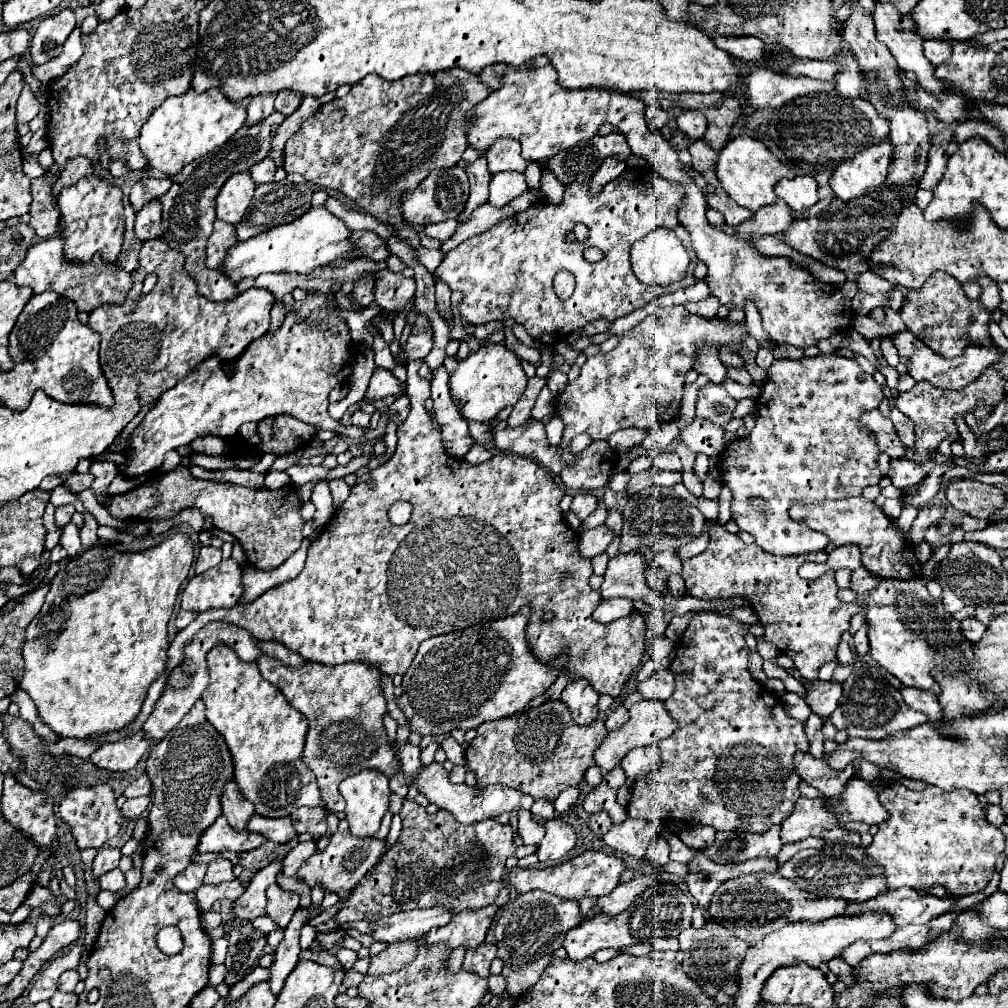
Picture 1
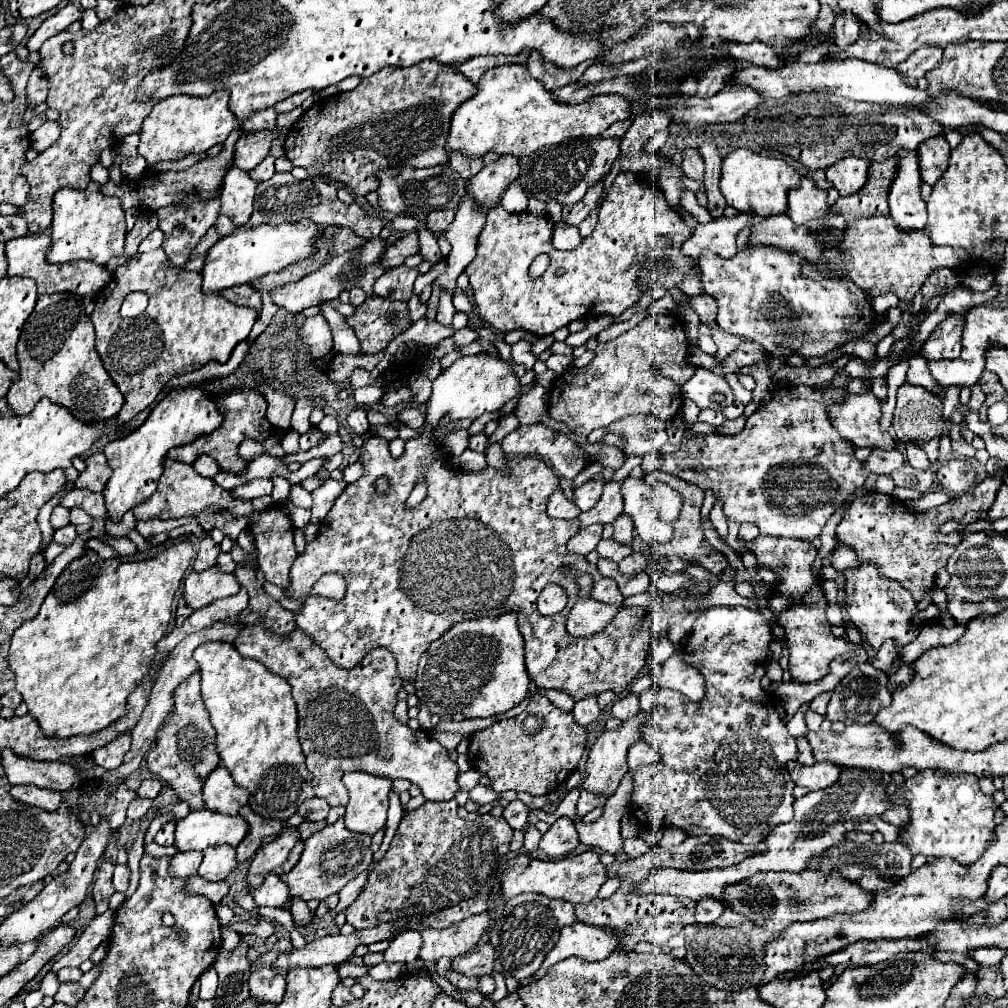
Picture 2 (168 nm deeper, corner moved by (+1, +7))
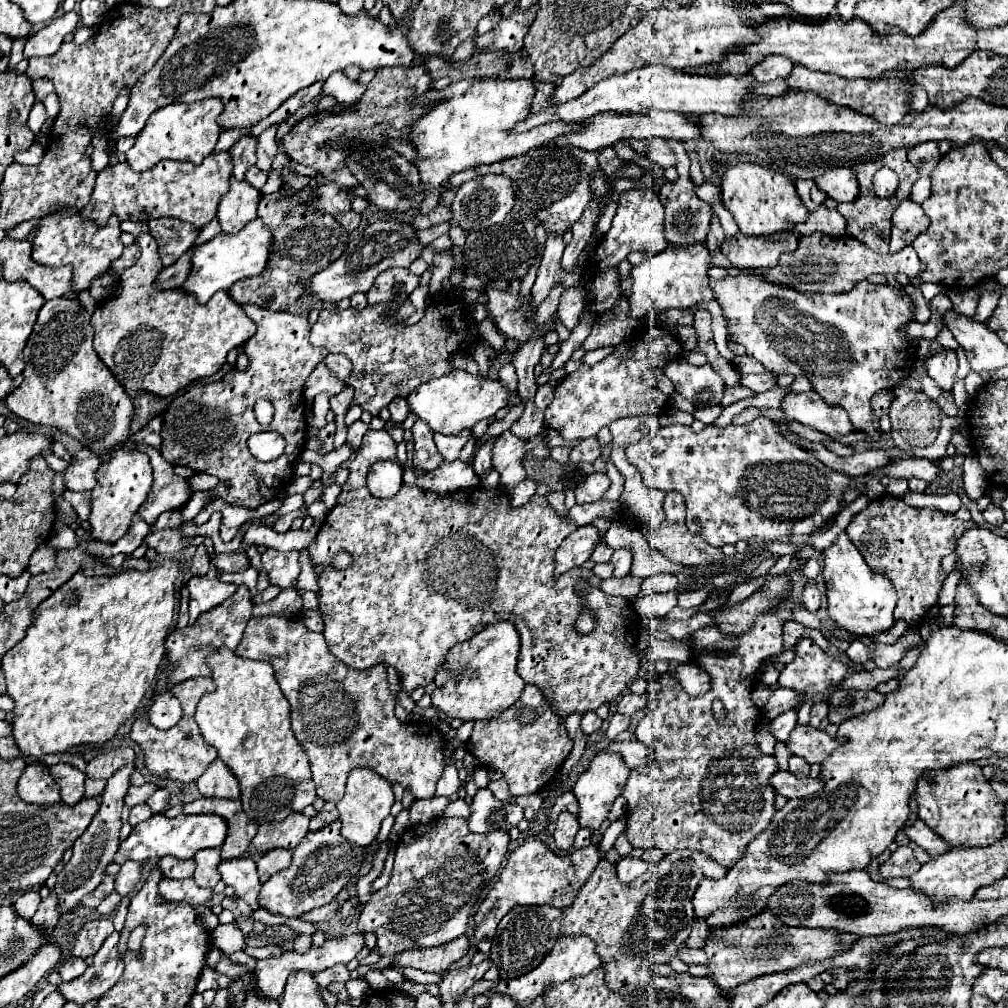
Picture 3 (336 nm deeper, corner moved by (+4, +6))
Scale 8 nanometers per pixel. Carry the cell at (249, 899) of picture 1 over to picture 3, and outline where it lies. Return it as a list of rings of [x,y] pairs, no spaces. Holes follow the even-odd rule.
[[[292,812],[280,822],[266,822],[258,828],[252,844],[256,844],[256,848],[262,852],[270,852],[274,848],[294,850],[298,842],[308,834],[308,822],[310,818],[302,812]]]

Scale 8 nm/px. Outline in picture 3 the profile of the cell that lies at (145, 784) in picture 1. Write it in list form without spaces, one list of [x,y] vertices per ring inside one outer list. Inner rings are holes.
[[[160,788],[152,794],[152,798],[146,802],[154,814],[162,814],[168,808],[168,800],[170,800],[170,792],[166,788]]]

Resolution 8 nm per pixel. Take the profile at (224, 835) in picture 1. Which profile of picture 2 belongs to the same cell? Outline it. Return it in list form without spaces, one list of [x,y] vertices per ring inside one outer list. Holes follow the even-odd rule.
[[[193,811],[177,821],[175,845],[179,851],[205,851],[211,845],[237,847],[247,837],[249,825],[241,815],[223,815],[219,811]]]

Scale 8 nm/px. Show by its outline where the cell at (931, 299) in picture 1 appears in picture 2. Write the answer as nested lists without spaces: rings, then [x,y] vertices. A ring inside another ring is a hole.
[[[951,313],[943,323],[935,327],[935,331],[925,339],[921,355],[931,359],[956,359],[962,349],[962,331],[965,313]],[[941,353],[941,355],[939,355]]]

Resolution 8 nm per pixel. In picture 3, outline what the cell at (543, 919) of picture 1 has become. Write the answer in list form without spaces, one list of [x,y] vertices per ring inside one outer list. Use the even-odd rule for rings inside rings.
[[[516,906],[512,912],[508,912],[498,924],[490,954],[500,978],[516,978],[520,974],[528,974],[528,970],[534,970],[558,940],[560,918],[562,912],[552,906]]]

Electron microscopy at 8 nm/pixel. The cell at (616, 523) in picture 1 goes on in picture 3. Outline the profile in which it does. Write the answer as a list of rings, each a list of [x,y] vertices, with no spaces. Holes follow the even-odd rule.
[[[620,548],[612,554],[610,558],[610,564],[614,566],[614,572],[612,576],[614,578],[622,578],[622,576],[628,576],[630,574],[630,564],[632,564],[632,552],[628,548]]]

